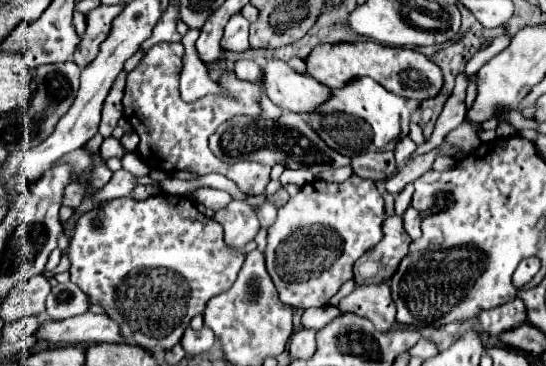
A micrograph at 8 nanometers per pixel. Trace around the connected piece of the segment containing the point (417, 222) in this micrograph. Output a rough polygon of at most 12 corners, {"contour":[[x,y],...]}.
{"contour":[[413,206],[403,214],[405,230],[413,240],[421,236],[427,212]]}

